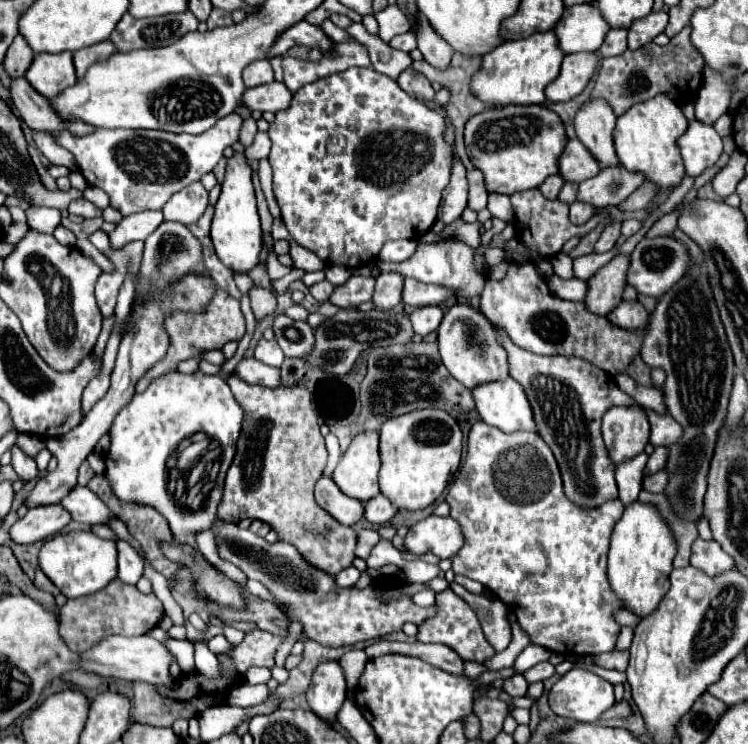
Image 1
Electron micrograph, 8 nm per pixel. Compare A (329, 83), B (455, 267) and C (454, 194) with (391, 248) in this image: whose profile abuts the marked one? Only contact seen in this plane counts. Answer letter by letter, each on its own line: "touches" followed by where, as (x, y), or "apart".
A: touches (391, 240)
B: touches (403, 260)
C: apart

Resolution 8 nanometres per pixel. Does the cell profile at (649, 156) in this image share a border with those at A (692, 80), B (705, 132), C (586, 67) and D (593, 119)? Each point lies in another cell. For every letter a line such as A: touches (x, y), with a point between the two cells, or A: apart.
A: touches (649, 99)
B: touches (679, 148)
C: apart
D: touches (613, 140)

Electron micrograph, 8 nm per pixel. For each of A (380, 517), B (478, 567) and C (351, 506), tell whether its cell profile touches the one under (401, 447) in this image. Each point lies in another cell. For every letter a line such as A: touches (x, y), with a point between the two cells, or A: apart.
A: touches (390, 500)
B: touches (455, 474)
C: apart

